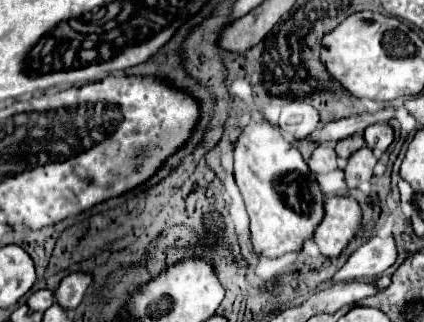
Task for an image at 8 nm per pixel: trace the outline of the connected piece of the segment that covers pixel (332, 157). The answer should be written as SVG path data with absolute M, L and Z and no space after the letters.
M322 144L318 146L308 162L312 172L330 172L336 168L336 152L332 148L332 144Z

